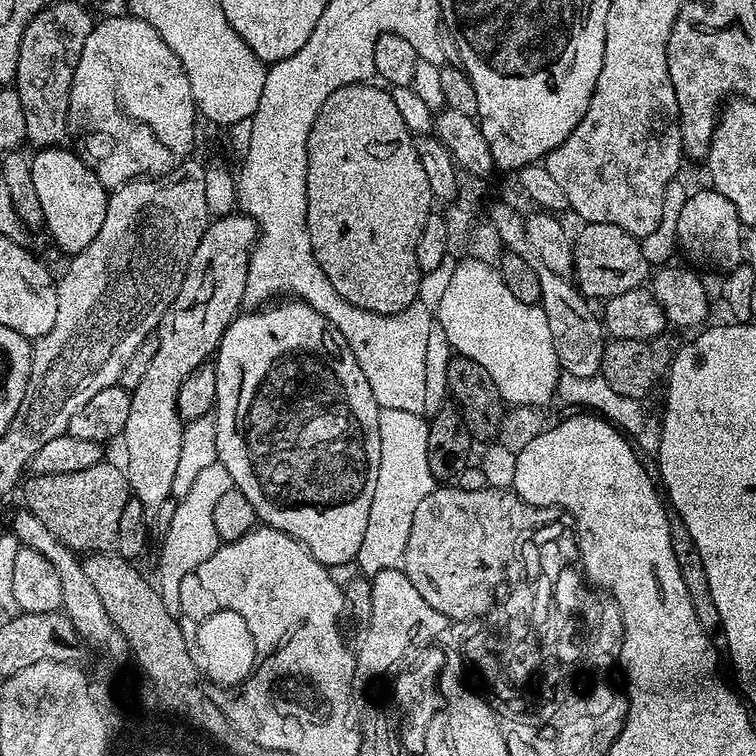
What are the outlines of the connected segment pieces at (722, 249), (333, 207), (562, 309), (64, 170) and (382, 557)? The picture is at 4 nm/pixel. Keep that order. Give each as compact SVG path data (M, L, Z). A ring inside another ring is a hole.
M705 186L696 193L685 195L684 205L678 214L676 238L679 251L689 252L696 260L704 260L708 268L721 268L727 274L742 263L742 225L738 210L730 198L718 194L715 188Z
M376 82L347 84L334 90L334 94L330 94L330 98L326 98L326 102L322 102L322 110L318 110L318 118L314 118L314 126L308 135L306 198L308 199L306 226L310 234L312 253L318 266L322 266L326 278L330 278L330 286L334 286L334 290L338 290L338 294L342 294L342 298L346 298L346 302L350 302L356 308L378 314L405 312L409 306L417 303L422 273L416 257L416 243L418 238L422 238L422 226L426 226L426 218L433 215L434 197L430 190L430 182L426 179L426 170L422 170L422 158L418 158L414 135L403 122L401 111L394 104L394 98L387 87Z
M542 262L535 273L538 274L540 305L549 323L555 356L561 369L577 377L593 378L600 371L602 350L605 346L603 323L599 315L593 314L588 306L589 301L567 277L553 273Z
M64 146L41 148L30 161L34 187L44 214L43 227L48 228L53 242L62 251L75 254L86 250L86 246L98 238L98 230L102 230L102 222L106 222L110 192L98 182L94 170L80 161L75 151L67 152L66 149Z
M389 407L381 408L378 414L378 478L374 482L374 502L370 502L370 518L366 518L366 535L362 538L362 546L355 558L355 563L360 564L361 573L371 574L403 565L406 542L410 542L410 525L414 522L414 510L418 510L422 498L429 496L438 486L438 481L430 474L428 434L424 430L416 432L416 420L418 416L415 412L393 410Z

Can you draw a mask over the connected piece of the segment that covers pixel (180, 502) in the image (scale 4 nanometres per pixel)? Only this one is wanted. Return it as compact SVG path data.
M217 462L206 466L206 470L194 478L194 486L190 486L190 490L186 490L186 494L175 501L170 526L163 533L164 549L160 552L160 584L158 583L162 602L174 617L180 615L182 578L186 578L190 570L202 566L210 554L220 549L222 541L218 530L214 530L214 506L218 506L218 498L222 498L222 494L233 491L233 488L226 466Z

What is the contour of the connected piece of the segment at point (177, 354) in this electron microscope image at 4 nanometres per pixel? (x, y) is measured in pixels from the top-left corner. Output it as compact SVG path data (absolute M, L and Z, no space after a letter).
M231 214L229 216L220 216L213 219L209 223L208 229L202 234L202 242L198 242L198 250L194 250L194 258L190 258L190 262L186 266L186 274L182 278L182 286L178 290L178 294L174 298L174 302L170 302L170 306L165 310L164 317L160 319L156 325L155 335L158 338L158 350L154 350L154 358L150 362L150 367L146 369L146 375L143 376L142 382L138 382L136 388L131 389L132 401L130 402L130 415L126 418L126 426L122 433L122 441L124 440L124 452L128 455L128 464L126 463L126 475L128 477L128 487L131 495L138 502L142 502L144 511L149 514L159 513L160 507L169 503L172 496L172 487L174 486L174 473L178 467L178 457L182 450L182 434L184 433L185 421L180 419L178 414L178 390L182 390L182 382L186 382L186 374L190 374L190 370L200 367L215 353L216 347L220 345L222 334L229 328L232 321L236 319L244 304L244 290L246 284L246 270L248 269L248 255L252 252L252 246L255 243L256 227L255 221L243 214Z

